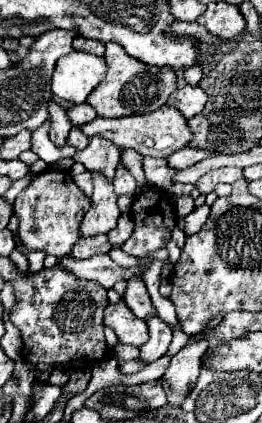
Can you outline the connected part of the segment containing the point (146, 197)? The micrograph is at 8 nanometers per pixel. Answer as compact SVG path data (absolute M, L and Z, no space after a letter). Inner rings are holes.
M145 185L135 195L135 201L133 201L133 207L131 207L131 217L133 217L135 229L133 229L133 235L121 245L121 249L127 255L135 255L135 257L145 257L145 255L151 255L153 251L163 249L169 243L171 231L177 223L175 207L173 207L173 201L169 199L167 191L163 191L159 187L153 187L153 185Z

